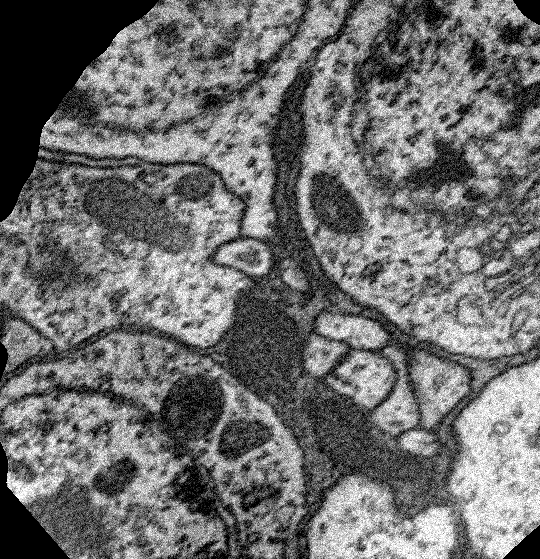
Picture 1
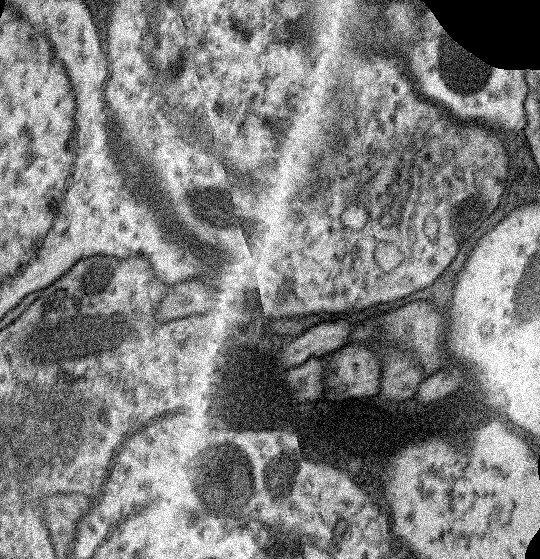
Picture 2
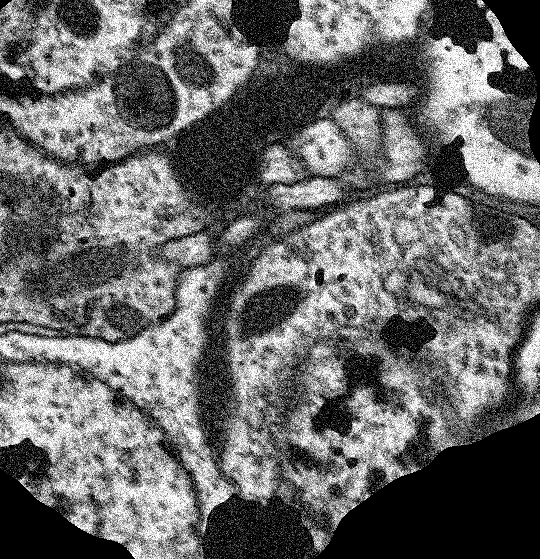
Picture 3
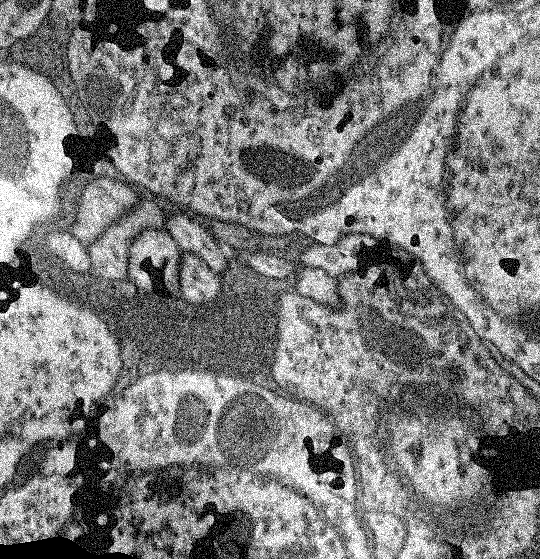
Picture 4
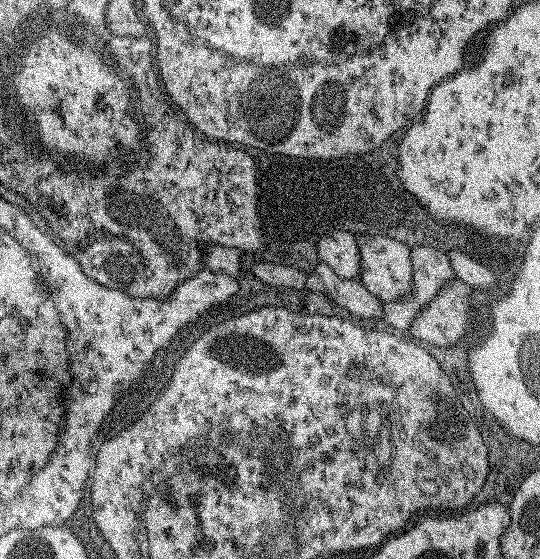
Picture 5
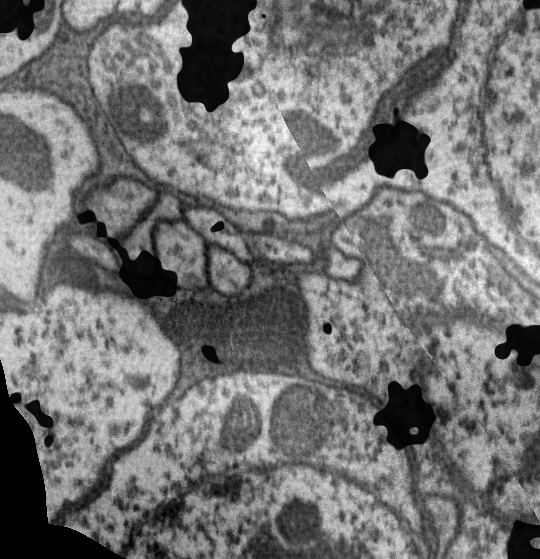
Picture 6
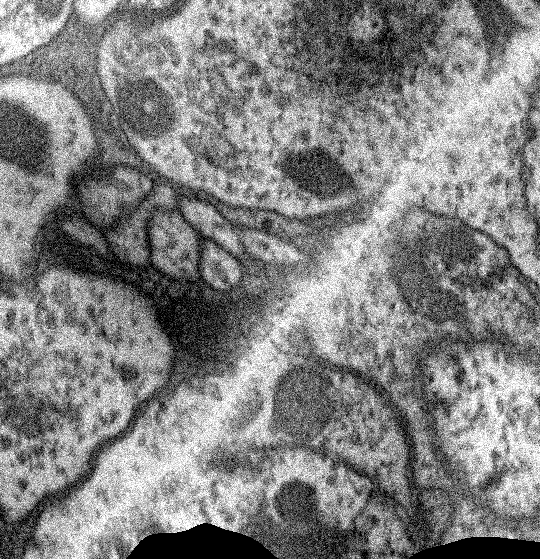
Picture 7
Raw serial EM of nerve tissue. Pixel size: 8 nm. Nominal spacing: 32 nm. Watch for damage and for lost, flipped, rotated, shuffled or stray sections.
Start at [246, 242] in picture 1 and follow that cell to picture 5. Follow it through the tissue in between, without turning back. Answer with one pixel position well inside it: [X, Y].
[218, 258]

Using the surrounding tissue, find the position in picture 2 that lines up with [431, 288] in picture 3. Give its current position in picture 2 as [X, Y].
[381, 194]

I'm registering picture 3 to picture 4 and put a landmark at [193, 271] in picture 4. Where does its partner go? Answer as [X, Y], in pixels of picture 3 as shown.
[295, 169]

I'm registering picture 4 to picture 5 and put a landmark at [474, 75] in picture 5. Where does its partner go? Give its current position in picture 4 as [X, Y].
[41, 440]

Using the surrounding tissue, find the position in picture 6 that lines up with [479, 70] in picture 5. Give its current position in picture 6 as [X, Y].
[92, 457]

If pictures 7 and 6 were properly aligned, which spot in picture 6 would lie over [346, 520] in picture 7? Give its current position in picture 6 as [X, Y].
[349, 535]

